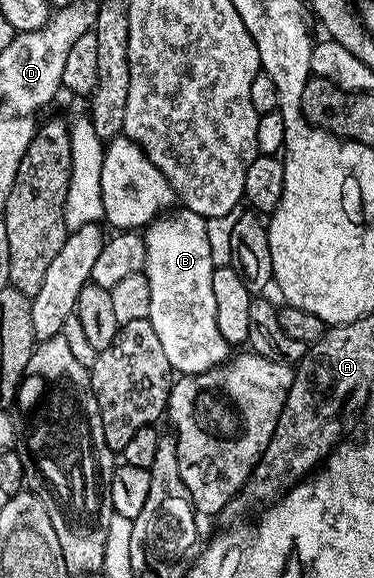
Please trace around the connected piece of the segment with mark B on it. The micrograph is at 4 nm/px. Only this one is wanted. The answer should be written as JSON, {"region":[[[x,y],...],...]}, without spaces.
{"region":[[[178,207],[167,212],[161,219],[150,222],[144,233],[144,272],[148,279],[148,292],[152,295],[152,300],[148,303],[148,320],[152,323],[152,331],[156,331],[156,336],[164,347],[164,356],[168,358],[171,370],[178,375],[203,373],[226,364],[232,357],[232,346],[224,339],[224,335],[220,335],[216,327],[216,295],[212,295],[212,275],[216,267],[212,263],[212,251],[208,247],[206,223],[207,218],[196,215],[196,211]]]}

